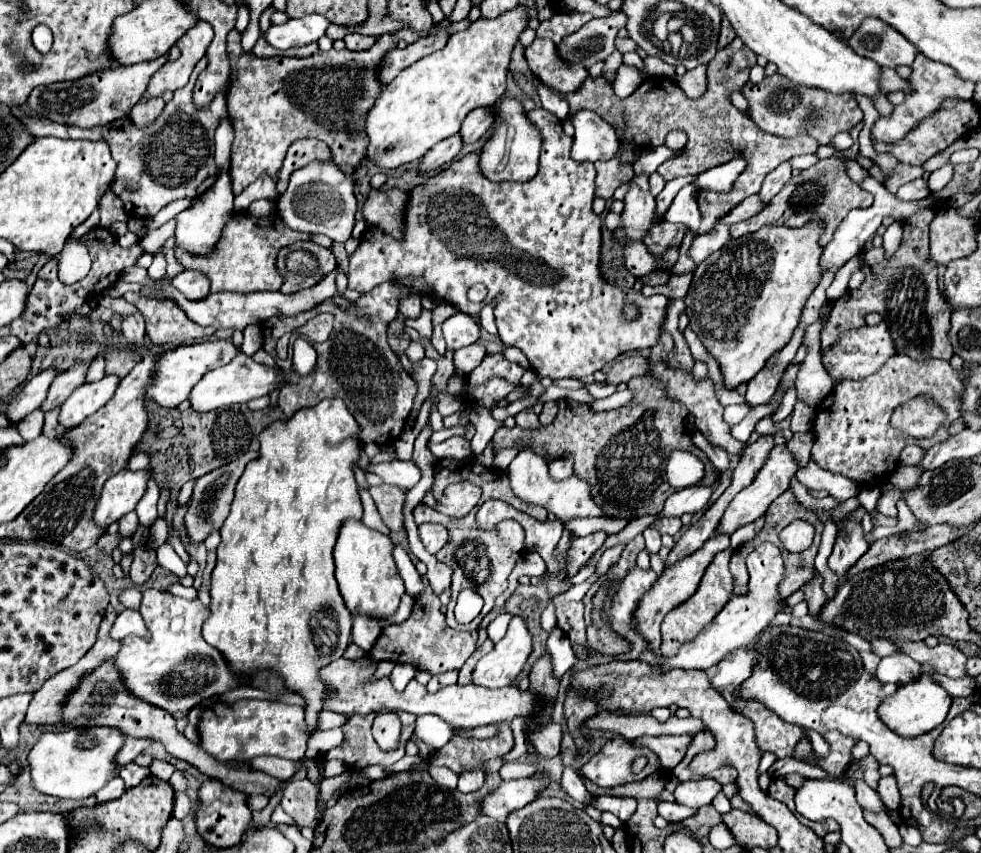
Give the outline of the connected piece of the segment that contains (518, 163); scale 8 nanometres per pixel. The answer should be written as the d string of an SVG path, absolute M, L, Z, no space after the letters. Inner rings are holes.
M504 97L500 103L486 107L494 115L494 129L480 149L478 169L488 181L530 181L538 173L538 157L542 137L534 123L528 119L522 103L514 97Z

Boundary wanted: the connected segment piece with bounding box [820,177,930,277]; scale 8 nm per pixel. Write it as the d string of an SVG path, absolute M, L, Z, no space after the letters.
M866 177L864 181L860 181L860 187L866 189L868 193L874 193L874 205L868 207L868 209L852 211L852 213L848 213L848 215L842 219L842 223L838 225L838 229L836 229L832 241L830 241L830 243L824 247L824 251L822 251L822 259L820 259L820 277L824 277L824 275L830 273L830 271L832 271L832 273L838 273L854 255L858 255L858 253L864 249L866 241L874 237L876 229L880 227L880 223L882 223L882 219L884 219L886 215L892 215L896 221L902 221L904 217L910 217L920 205L928 205L928 201L930 201L930 199L924 199L924 201L908 201L908 203L898 201L892 193L888 193L888 191L884 189L882 183L874 181L872 177Z

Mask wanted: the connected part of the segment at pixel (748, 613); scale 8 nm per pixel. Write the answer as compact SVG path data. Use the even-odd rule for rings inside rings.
M762 543L748 555L746 563L748 563L748 573L750 573L750 593L744 597L732 595L730 601L720 611L720 615L716 615L714 621L710 625L706 625L700 631L700 635L696 635L696 639L680 645L680 649L674 657L666 657L658 663L662 669L706 671L712 665L716 665L716 661L728 657L728 653L732 653L732 649L738 649L740 645L748 645L748 641L754 641L756 635L774 619L778 605L780 605L778 585L784 579L784 563L782 563L780 549L772 543Z

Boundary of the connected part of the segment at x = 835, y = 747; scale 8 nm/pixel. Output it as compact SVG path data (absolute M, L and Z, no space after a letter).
M830 731L824 735L824 739L830 745L830 753L826 757L814 755L814 765L824 769L830 777L842 777L852 763L852 747L858 743L858 739L846 737L840 731Z

